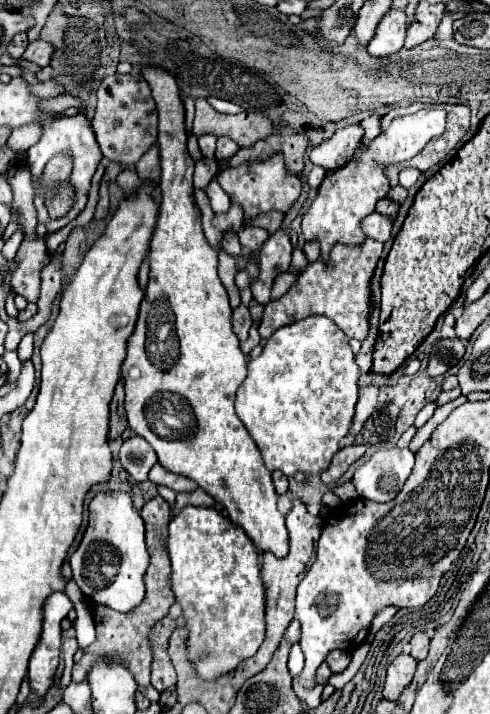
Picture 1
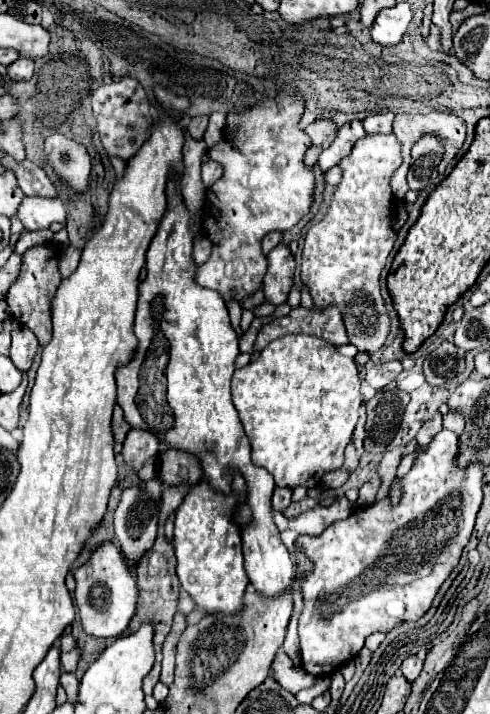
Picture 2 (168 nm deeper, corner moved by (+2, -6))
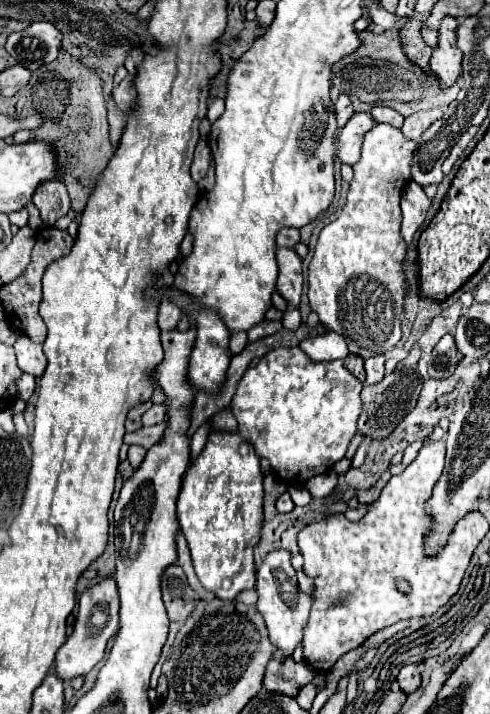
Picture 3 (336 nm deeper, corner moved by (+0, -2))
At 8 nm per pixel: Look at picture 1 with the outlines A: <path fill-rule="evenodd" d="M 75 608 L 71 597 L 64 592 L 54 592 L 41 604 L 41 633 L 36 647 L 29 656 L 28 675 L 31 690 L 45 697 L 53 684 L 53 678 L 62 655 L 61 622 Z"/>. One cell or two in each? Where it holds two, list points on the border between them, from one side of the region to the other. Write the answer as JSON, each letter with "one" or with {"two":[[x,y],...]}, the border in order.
{"A":"one"}

